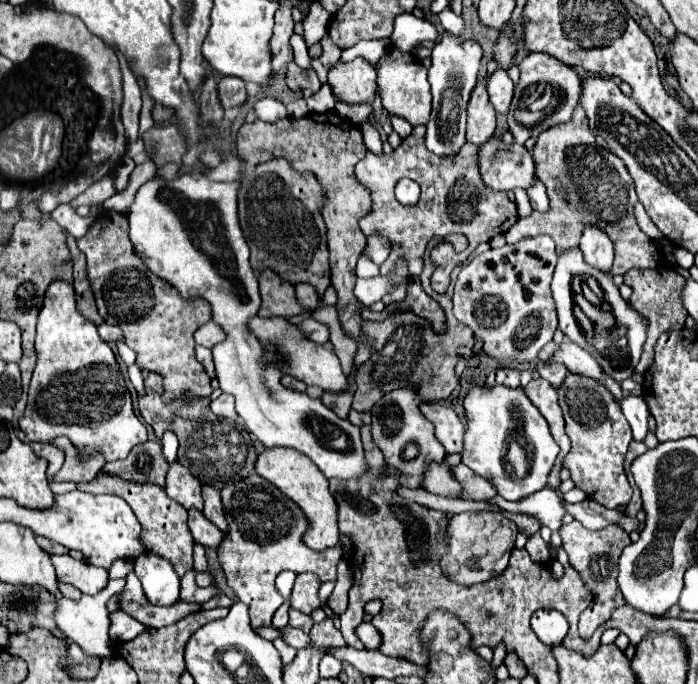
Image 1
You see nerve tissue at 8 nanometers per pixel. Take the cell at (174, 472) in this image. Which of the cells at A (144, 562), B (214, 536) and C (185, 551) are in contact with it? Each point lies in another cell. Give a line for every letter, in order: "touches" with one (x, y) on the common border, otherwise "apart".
A: apart
B: touches (195, 508)
C: touches (173, 500)

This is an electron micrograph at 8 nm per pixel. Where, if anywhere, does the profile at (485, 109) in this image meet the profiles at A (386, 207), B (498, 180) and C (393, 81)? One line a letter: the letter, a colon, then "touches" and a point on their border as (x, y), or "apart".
A: touches (471, 143)
B: touches (486, 140)
C: apart

